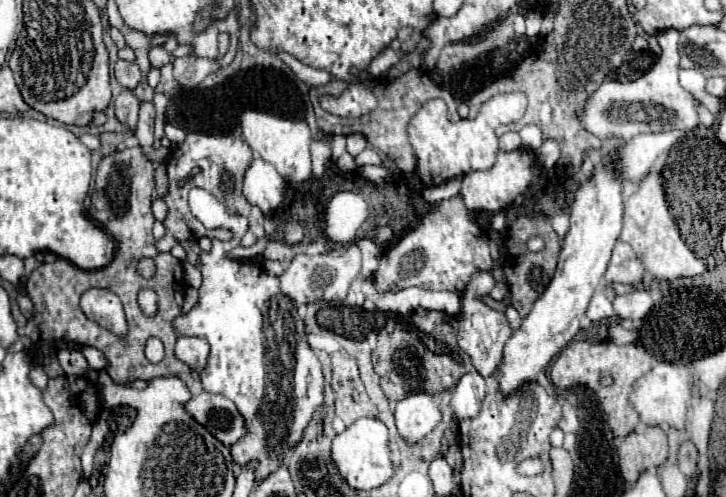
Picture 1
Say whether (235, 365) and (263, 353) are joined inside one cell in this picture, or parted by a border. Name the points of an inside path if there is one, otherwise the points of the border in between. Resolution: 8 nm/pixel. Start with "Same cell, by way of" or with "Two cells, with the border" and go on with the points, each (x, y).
Same cell, by way of (249, 369)

